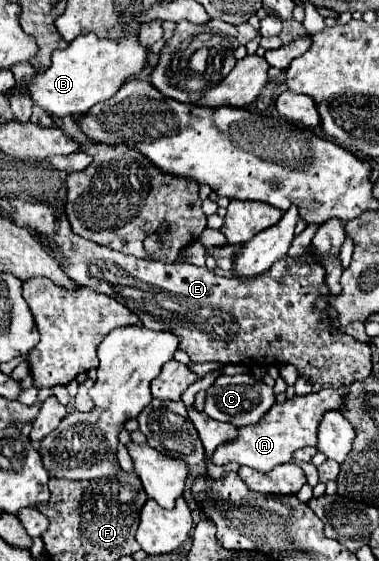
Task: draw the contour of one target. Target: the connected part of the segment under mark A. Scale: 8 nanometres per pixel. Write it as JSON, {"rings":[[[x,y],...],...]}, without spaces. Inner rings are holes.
{"rings":[[[323,389],[317,393],[307,395],[295,395],[293,399],[287,399],[285,403],[275,403],[261,419],[259,423],[253,423],[249,427],[239,427],[239,435],[235,441],[225,443],[217,447],[217,451],[209,457],[213,465],[227,465],[231,461],[237,461],[239,465],[253,467],[257,471],[271,471],[277,465],[289,463],[293,451],[309,445],[317,445],[317,425],[325,411],[339,409],[341,399],[347,393],[347,389]]]}

